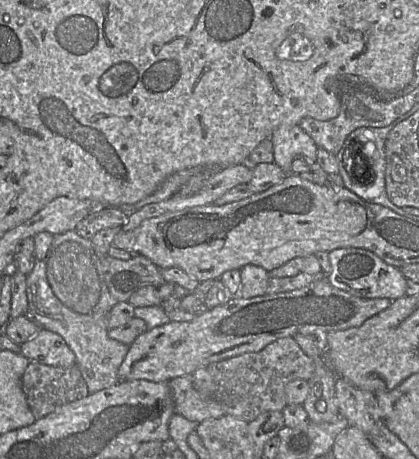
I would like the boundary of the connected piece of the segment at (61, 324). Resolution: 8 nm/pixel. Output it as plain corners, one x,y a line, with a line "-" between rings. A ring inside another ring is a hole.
76,230
67,231
61,234
53,235
53,241
51,243
51,246
46,254
46,256
43,259
36,259
35,265
33,267
33,270
30,274
27,275
26,278
26,294
27,294
27,300
28,300
28,312
32,317
33,320
40,326
47,330
50,330
54,333
59,334
67,345
70,347
70,349
74,352
76,358
77,358
77,366
83,376
84,381
87,384
88,392
90,394
96,393
100,390
109,388
113,385
116,385
121,380
118,376
118,370
120,365
122,364
125,356
127,355
127,352
129,350
129,346
121,343
117,340
114,340
108,336
108,320
109,320
109,314
112,310
112,308
118,303
118,300
113,297
105,283
104,280
104,274
102,271
102,264
101,259
94,250
93,244
91,240
81,237

